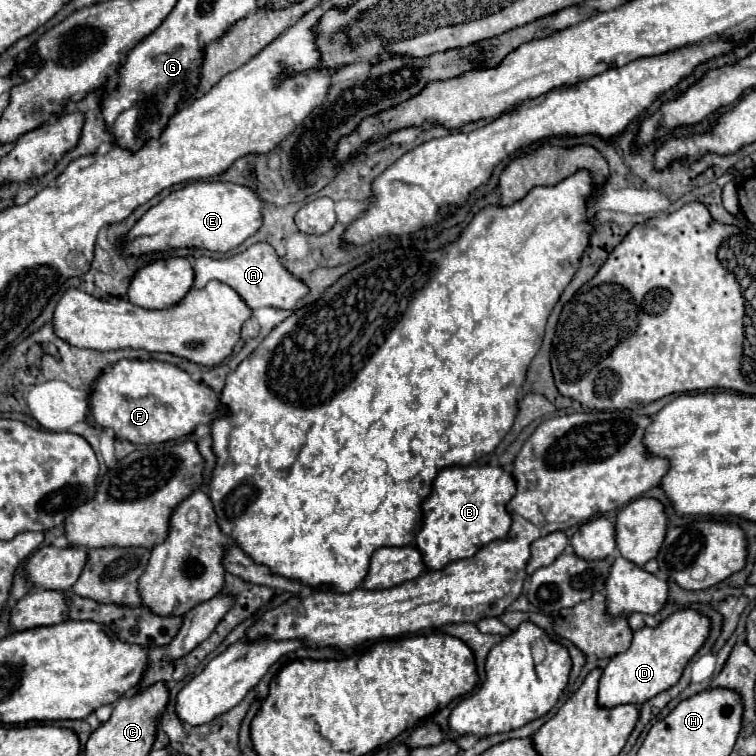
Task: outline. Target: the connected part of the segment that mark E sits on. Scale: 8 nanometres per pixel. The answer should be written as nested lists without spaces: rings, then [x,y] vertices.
[[[222,181],[188,183],[144,213],[144,217],[128,233],[124,253],[142,255],[146,251],[168,251],[174,247],[204,247],[222,253],[236,249],[260,229],[260,207],[262,199],[246,185]]]

